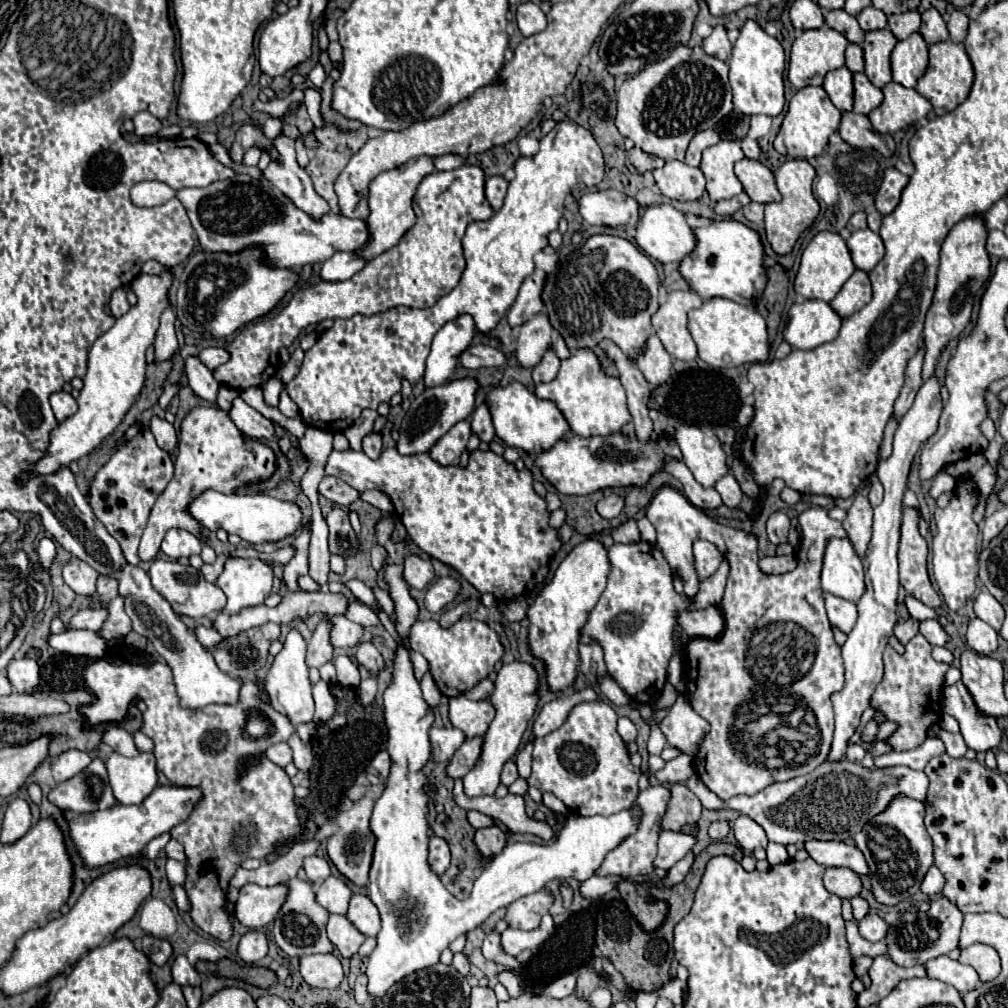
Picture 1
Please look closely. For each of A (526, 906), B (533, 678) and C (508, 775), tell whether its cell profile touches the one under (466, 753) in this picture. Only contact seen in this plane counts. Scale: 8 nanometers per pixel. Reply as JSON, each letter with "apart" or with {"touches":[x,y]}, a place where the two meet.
{"A":"apart","B":{"touches":[479,757]},"C":"apart"}

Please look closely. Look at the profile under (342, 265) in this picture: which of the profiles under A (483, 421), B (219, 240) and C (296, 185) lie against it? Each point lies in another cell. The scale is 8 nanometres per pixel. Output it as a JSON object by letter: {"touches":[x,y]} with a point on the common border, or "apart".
{"A":"apart","B":{"touches":[336,252]},"C":"apart"}

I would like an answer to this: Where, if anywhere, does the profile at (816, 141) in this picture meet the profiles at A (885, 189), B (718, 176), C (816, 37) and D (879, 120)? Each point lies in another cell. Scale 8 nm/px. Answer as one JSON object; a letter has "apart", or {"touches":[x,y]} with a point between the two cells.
{"A":"apart","B":"apart","C":{"touches":[807,86]},"D":"apart"}

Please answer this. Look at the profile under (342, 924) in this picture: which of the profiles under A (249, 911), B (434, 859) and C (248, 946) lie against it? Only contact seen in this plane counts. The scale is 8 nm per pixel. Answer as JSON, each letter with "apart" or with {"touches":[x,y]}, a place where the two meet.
{"A":"apart","B":"apart","C":"apart"}

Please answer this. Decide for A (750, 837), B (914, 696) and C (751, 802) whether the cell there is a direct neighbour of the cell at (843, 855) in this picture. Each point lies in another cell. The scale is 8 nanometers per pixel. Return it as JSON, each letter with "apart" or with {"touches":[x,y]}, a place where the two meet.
{"A":"apart","B":"apart","C":{"touches":[824,839]}}

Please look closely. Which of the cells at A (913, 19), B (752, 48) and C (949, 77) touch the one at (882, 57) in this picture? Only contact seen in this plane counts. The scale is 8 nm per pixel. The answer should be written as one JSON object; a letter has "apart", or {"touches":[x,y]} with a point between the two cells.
{"A":{"touches":[893,33]},"B":"apart","C":"apart"}

